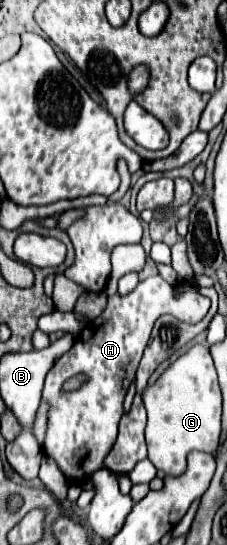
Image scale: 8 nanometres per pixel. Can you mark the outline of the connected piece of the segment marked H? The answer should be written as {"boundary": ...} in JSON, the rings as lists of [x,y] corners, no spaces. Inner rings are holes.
{"boundary":[[[150,276],[128,296],[110,296],[106,310],[86,324],[74,346],[50,368],[42,392],[42,400],[50,404],[44,452],[58,462],[68,480],[82,482],[102,468],[102,460],[116,440],[118,422],[124,414],[124,396],[134,380],[156,318],[172,314],[186,324],[196,324],[206,316],[210,300],[198,292],[196,284],[184,282],[178,298],[174,292],[176,286],[168,284],[162,276]],[[76,374],[86,374],[88,382],[76,392],[64,394],[62,384]]]}

